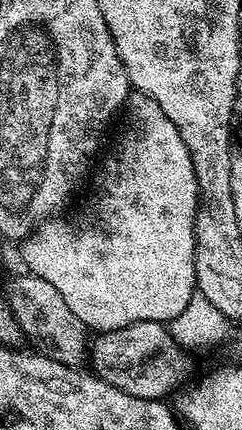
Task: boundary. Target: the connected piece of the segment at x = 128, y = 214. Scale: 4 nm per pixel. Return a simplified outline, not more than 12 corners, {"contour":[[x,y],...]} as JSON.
{"contour":[[152,98],[22,260],[95,333],[196,295],[198,182]]}

